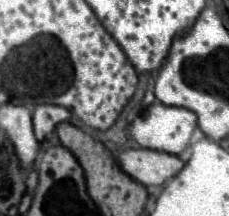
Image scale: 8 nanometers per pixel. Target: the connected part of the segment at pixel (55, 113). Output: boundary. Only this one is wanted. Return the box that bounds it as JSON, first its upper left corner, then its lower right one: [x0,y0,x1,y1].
[32,105,70,143]

